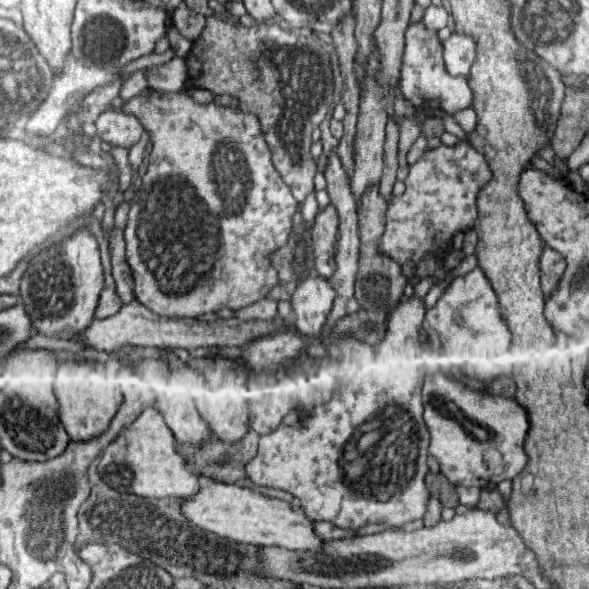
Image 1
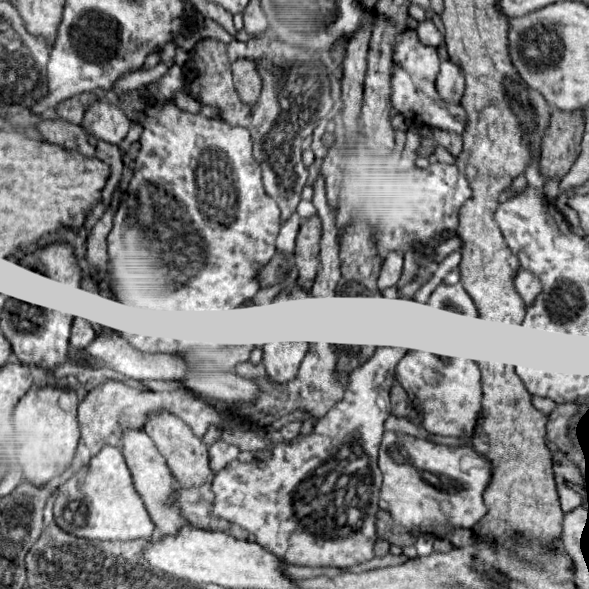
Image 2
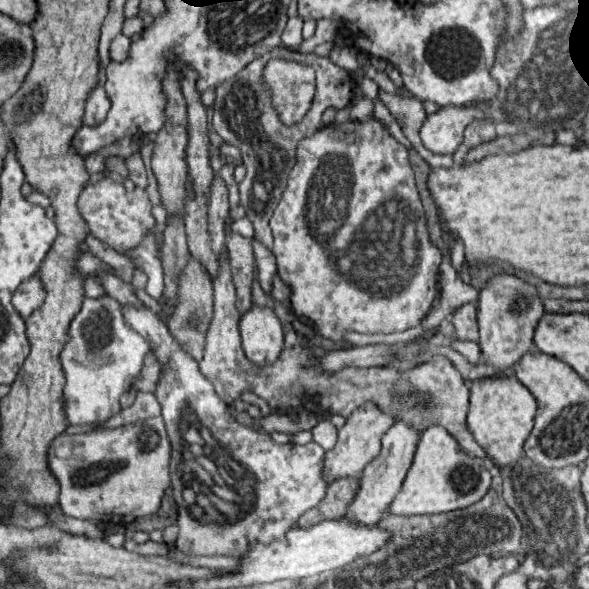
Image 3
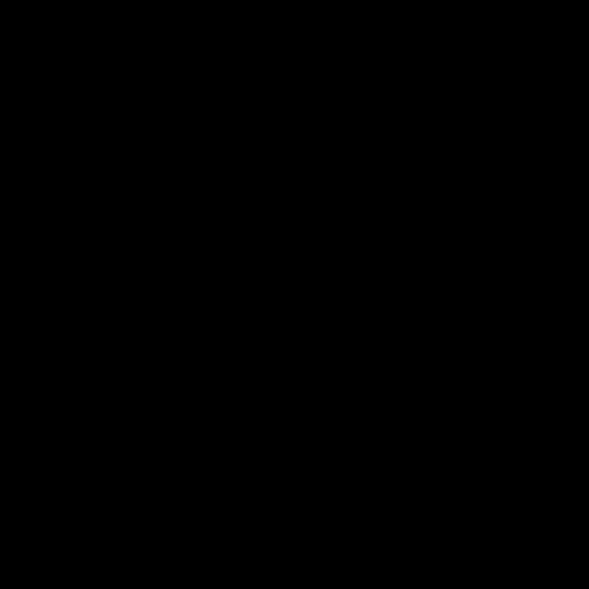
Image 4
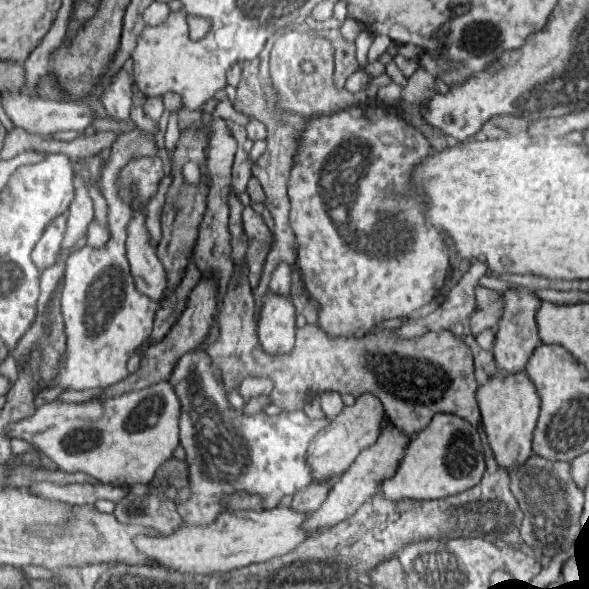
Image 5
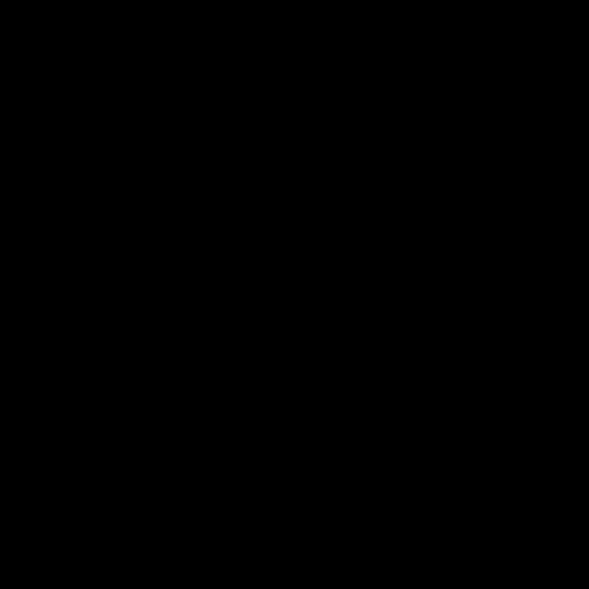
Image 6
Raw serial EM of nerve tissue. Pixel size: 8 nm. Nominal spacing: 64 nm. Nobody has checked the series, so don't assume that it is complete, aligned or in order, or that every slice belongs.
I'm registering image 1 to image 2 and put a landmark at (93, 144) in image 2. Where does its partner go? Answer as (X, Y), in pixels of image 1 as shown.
(105, 147)

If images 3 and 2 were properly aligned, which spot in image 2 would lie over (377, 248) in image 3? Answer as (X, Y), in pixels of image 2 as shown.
(171, 238)

